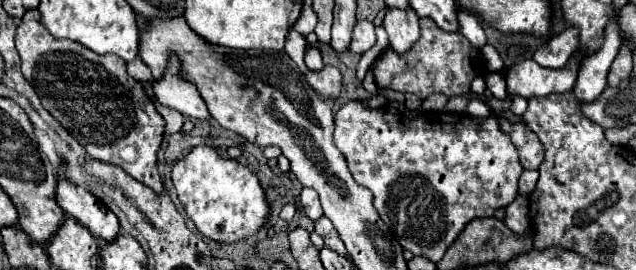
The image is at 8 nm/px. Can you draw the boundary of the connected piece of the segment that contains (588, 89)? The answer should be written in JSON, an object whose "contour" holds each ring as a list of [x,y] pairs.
{"contour":[[[610,23],[606,27],[606,41],[598,53],[588,57],[578,71],[578,81],[574,85],[574,95],[582,99],[582,103],[592,103],[604,87],[606,87],[606,73],[620,49],[620,35],[618,35],[618,25]]]}

